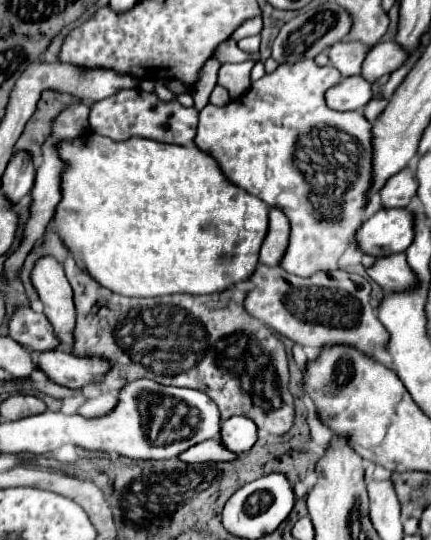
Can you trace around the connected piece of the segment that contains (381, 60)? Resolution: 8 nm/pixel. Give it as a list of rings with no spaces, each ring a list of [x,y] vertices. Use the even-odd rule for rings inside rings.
[[[377,44],[365,58],[363,62],[363,70],[361,76],[375,84],[383,74],[391,74],[395,72],[403,60],[407,60],[407,54],[401,48],[393,48],[391,44]]]

